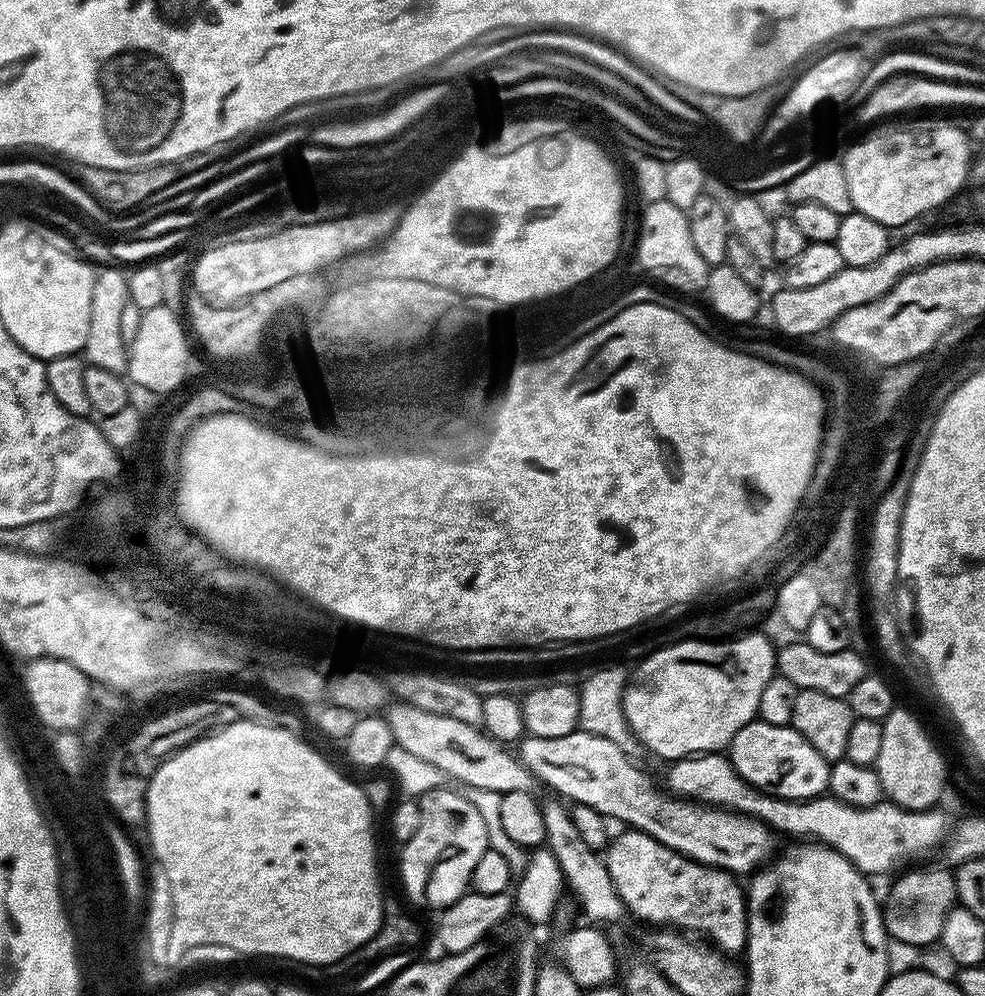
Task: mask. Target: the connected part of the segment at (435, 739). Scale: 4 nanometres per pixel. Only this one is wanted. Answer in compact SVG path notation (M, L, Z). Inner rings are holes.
M403 702L393 703L387 709L386 719L395 747L408 751L421 765L429 764L480 792L526 792L533 787L534 777L527 766L520 763L513 753L511 756L508 753L511 751L505 745L493 740L480 728L458 722L458 718L446 718L442 714L430 714L430 710L418 710L418 706Z

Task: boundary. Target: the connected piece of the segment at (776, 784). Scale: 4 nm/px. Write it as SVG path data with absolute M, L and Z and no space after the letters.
M759 718L742 726L742 730L738 730L738 734L732 739L730 759L736 772L747 784L769 796L778 796L782 800L815 800L828 792L829 761L824 760L822 754L818 754L818 750L814 750L814 746L810 746L810 742L806 742L806 738L802 738L802 734L798 734L790 726L766 724Z

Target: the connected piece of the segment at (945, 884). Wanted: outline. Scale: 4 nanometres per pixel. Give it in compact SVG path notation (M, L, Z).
M920 868L917 872L905 871L900 874L905 876L895 877L897 880L893 882L888 897L882 900L884 929L895 943L897 940L900 944L935 945L939 941L942 922L946 922L946 914L957 903L955 875L944 868Z

